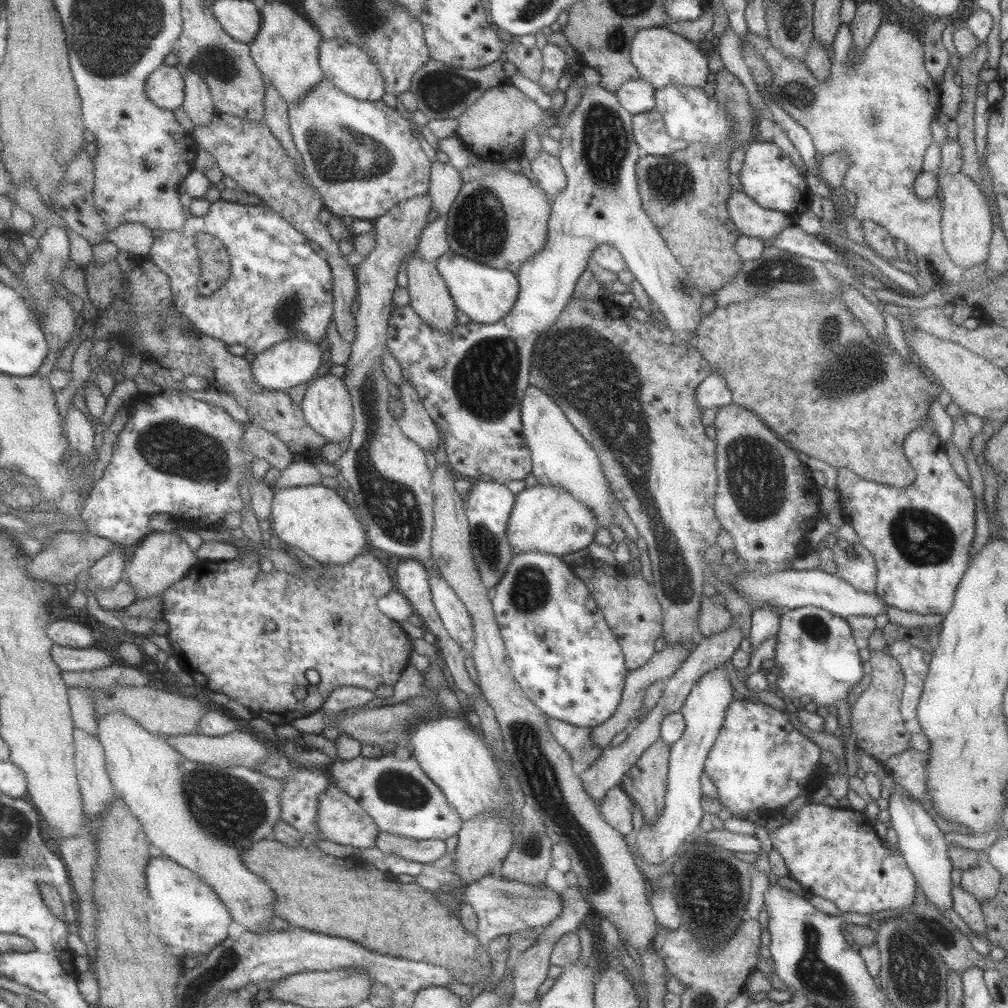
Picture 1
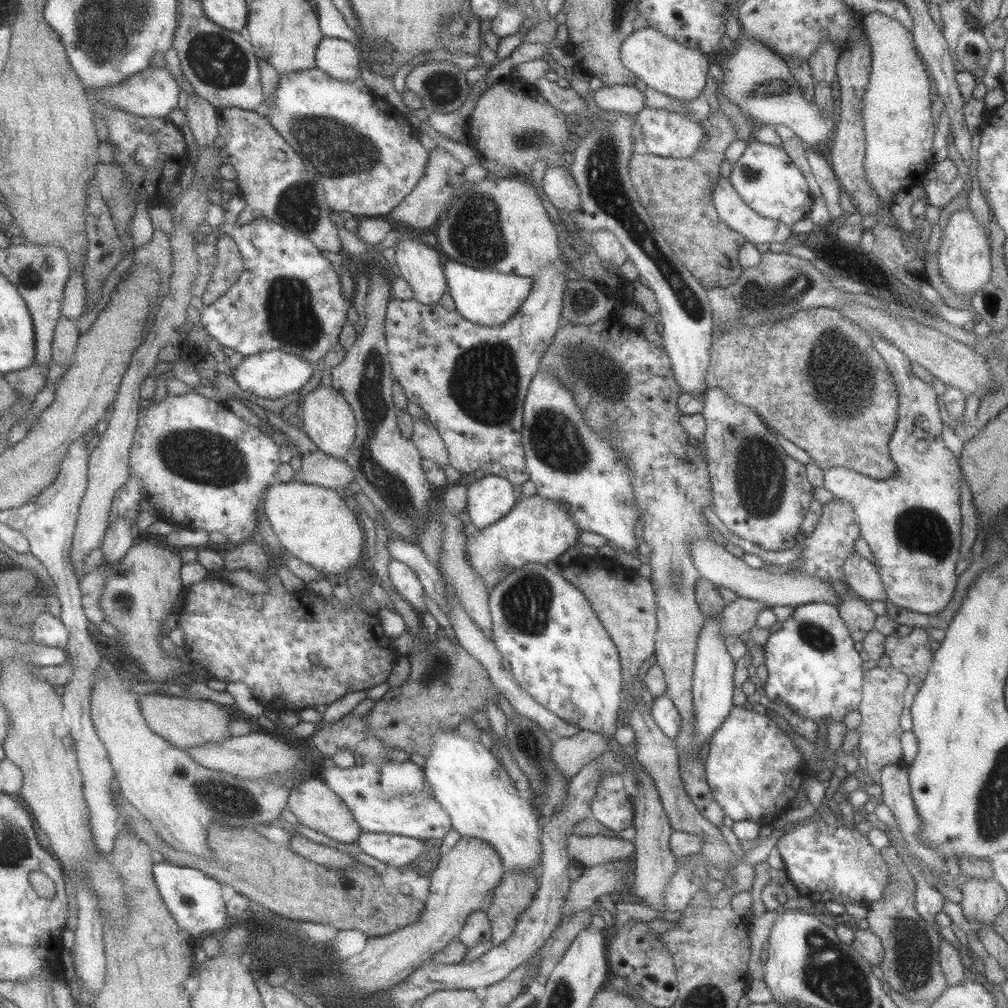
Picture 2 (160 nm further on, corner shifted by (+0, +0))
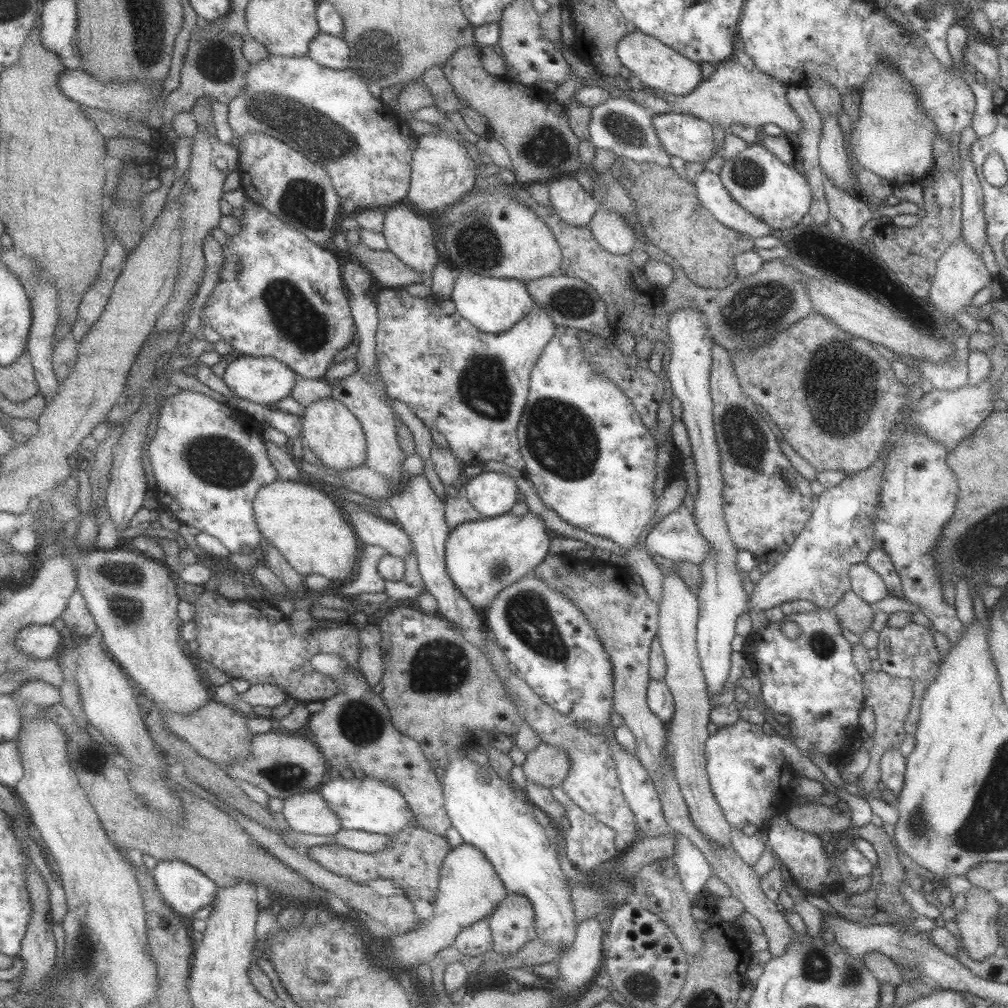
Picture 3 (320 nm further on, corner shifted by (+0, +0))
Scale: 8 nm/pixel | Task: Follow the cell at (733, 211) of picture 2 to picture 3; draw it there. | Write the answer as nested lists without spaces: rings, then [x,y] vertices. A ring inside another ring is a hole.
[[[703,170],[697,175],[690,174],[689,178],[695,189],[697,200],[723,226],[752,236],[752,238],[774,234],[773,228],[751,216],[731,200],[717,174]]]

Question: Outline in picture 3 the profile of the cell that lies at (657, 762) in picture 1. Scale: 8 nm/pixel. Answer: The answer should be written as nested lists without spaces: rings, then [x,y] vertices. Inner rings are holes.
[[[672,857],[647,862],[633,878],[632,886],[640,906],[665,922],[680,942],[683,952],[698,956],[703,950],[702,932],[695,925],[695,919],[691,915],[691,900],[681,884]]]

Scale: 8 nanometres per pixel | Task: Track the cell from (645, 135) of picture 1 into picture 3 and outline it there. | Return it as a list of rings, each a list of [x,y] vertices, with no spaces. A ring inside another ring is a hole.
[[[675,112],[655,114],[651,126],[660,145],[672,157],[686,162],[701,162],[715,156],[713,130],[702,119]]]

